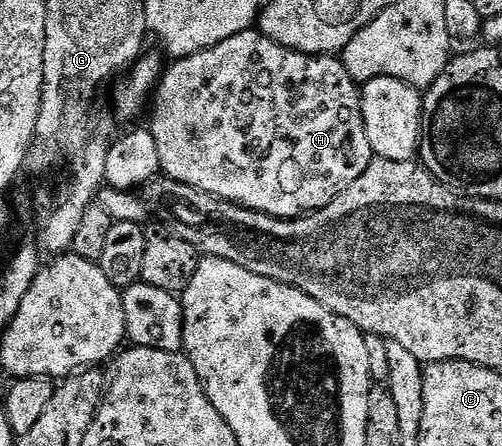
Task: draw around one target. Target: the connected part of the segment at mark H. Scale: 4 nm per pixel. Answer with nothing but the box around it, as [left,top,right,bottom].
[148,29,376,219]

